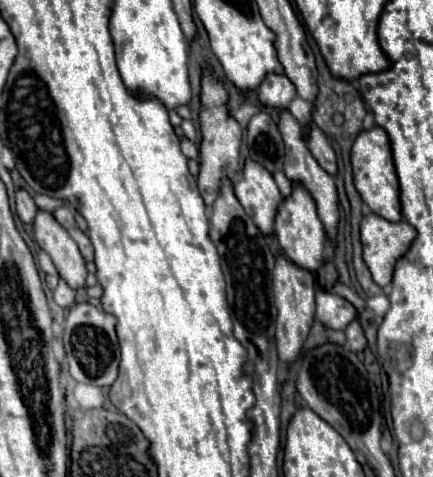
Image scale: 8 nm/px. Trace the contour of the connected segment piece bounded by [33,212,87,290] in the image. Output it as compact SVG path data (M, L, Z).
M37 212L33 230L37 244L51 256L61 280L73 290L83 288L87 276L85 260L67 230L49 212Z

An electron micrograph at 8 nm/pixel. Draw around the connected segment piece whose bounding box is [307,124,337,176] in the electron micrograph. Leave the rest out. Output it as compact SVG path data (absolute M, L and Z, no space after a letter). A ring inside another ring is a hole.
M311 124L311 134L309 134L309 140L307 140L307 146L309 146L313 158L317 160L317 164L325 172L335 176L337 174L337 156L335 156L335 150L331 148L331 144L325 138L325 134L315 124Z

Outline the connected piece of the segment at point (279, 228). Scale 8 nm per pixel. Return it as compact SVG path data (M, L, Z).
M293 184L293 194L283 200L279 214L275 218L275 234L283 242L283 254L293 264L297 264L299 268L305 268L309 272L315 272L321 266L327 236L325 236L321 220L315 212L315 202L311 200L311 196L307 196L307 190L301 184Z

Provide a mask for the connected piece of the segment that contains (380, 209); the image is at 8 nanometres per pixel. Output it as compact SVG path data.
M381 126L371 130L363 130L353 148L351 148L351 166L353 166L353 182L357 192L361 194L363 202L381 218L389 222L399 222L401 216L401 202L399 202L399 180L391 156L391 142L387 132Z

